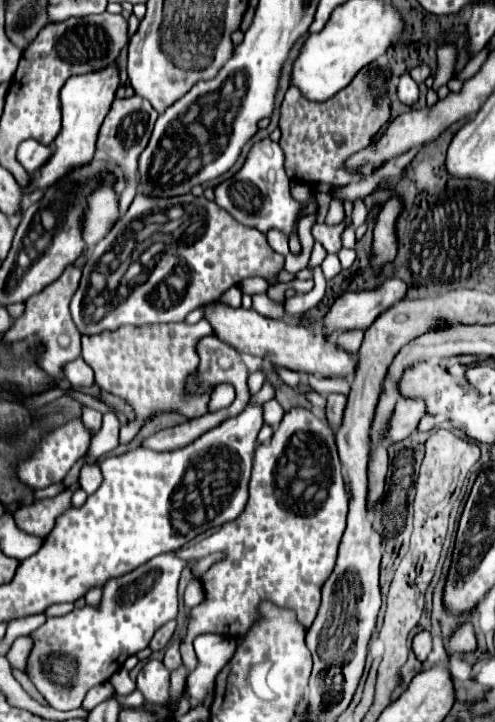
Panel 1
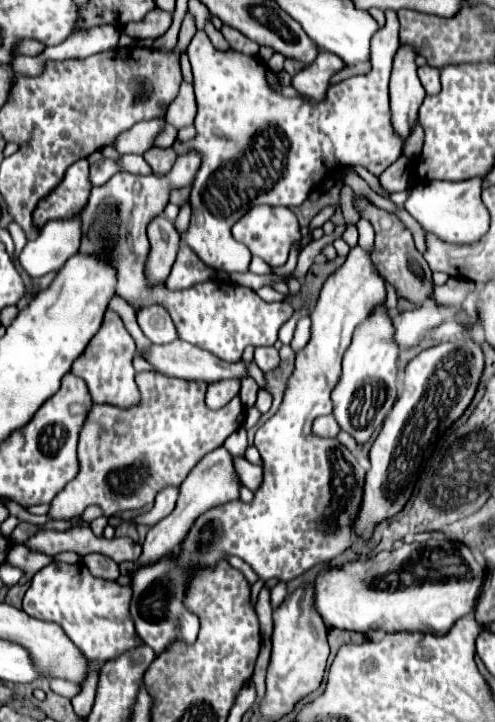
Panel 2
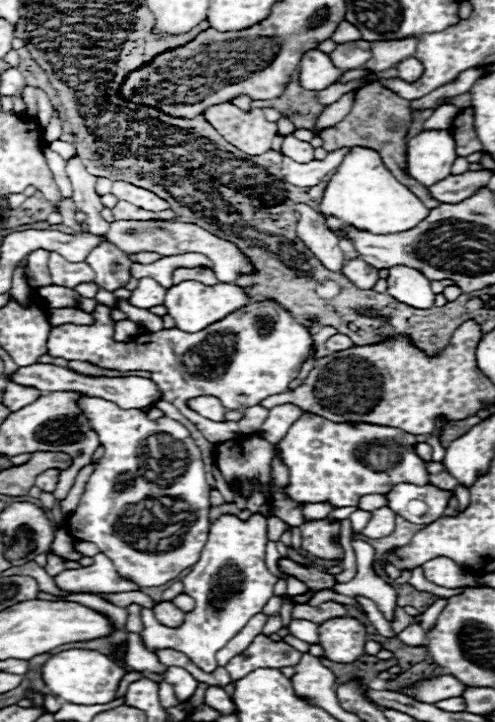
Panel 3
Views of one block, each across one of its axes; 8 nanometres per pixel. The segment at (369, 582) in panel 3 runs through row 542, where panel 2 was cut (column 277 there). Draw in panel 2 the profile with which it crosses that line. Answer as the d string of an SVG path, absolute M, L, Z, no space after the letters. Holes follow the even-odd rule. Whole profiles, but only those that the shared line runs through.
M274 346L272 348L256 348L254 360L256 360L256 364L260 366L260 370L264 374L268 374L268 372L272 372L280 366L280 354Z

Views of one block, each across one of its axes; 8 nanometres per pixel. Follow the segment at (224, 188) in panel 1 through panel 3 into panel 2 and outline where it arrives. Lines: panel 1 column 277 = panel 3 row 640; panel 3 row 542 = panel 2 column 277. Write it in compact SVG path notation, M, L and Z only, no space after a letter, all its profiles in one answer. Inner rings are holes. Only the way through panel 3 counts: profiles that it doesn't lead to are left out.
M256 206L250 208L234 226L232 226L232 236L242 242L244 246L248 246L248 250L252 252L252 256L260 256L266 264L270 266L284 266L290 254L292 244L302 240L300 234L300 224L296 214L290 208L280 208L280 206Z

